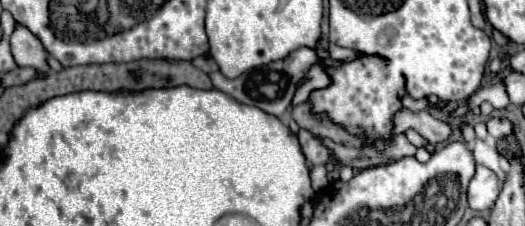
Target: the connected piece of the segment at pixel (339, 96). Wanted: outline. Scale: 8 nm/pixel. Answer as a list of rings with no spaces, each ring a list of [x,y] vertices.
[[[358,56],[354,60],[344,60],[340,66],[326,66],[330,84],[320,90],[312,90],[308,102],[314,114],[326,114],[336,126],[344,128],[348,134],[364,140],[368,146],[380,140],[392,140],[394,116],[400,112],[402,98],[406,96],[406,78],[398,72],[386,58],[378,56]]]

